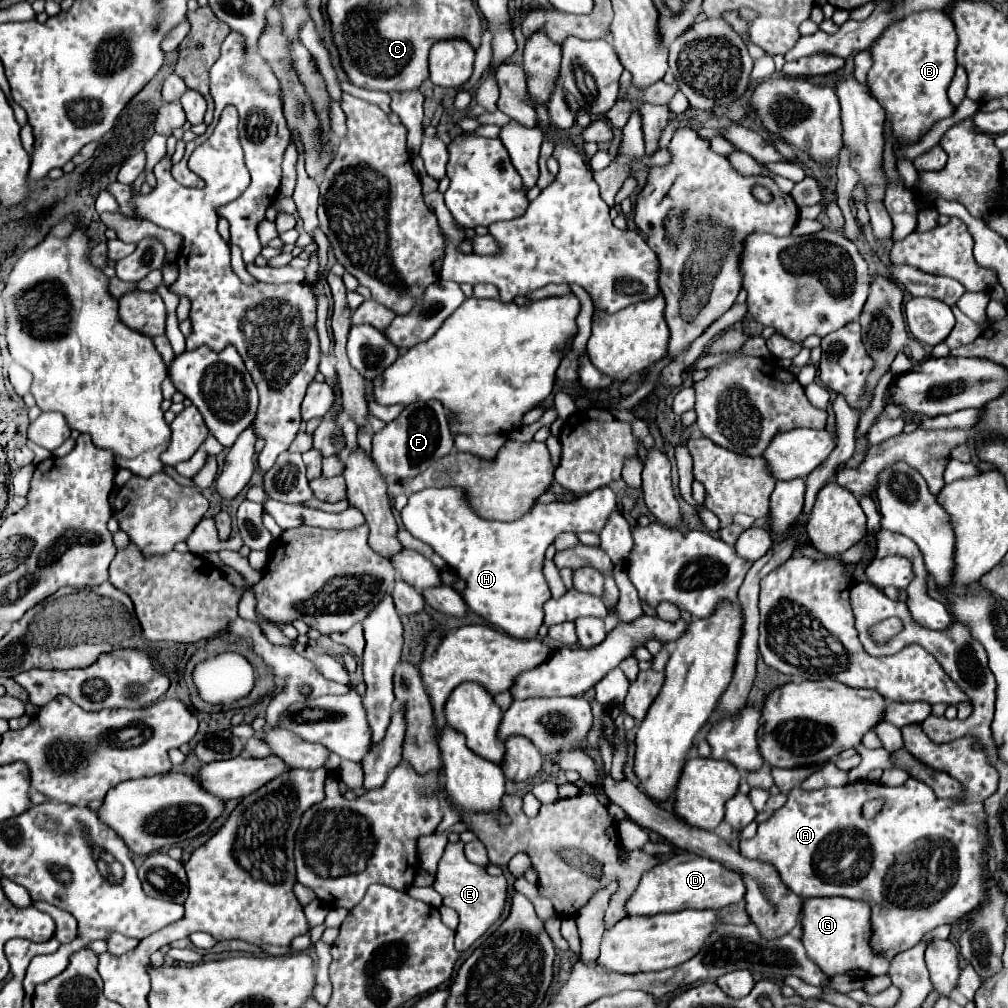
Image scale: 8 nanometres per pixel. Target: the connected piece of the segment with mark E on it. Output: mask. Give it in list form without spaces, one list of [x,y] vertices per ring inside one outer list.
[[[448,843],[442,859],[438,861],[436,883],[434,889],[442,895],[444,905],[452,907],[458,917],[460,925],[456,929],[456,949],[466,951],[480,935],[488,931],[488,927],[500,917],[504,903],[506,903],[506,879],[504,875],[492,877],[488,875],[486,867],[474,865],[464,855],[464,843]]]

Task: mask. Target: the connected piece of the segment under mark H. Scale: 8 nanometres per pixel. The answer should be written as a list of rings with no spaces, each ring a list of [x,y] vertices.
[[[440,487],[440,489],[422,489],[418,493],[412,493],[408,499],[408,505],[402,509],[402,521],[404,521],[404,527],[416,539],[428,543],[446,561],[446,565],[452,567],[460,575],[460,579],[464,579],[466,587],[464,587],[462,599],[474,613],[478,613],[482,619],[500,627],[502,631],[506,631],[508,635],[516,639],[534,639],[538,635],[540,625],[544,623],[542,607],[552,597],[550,587],[542,573],[546,547],[550,547],[562,532],[600,533],[616,509],[618,507],[616,507],[614,491],[610,487],[600,487],[588,495],[578,497],[572,503],[538,503],[522,519],[504,523],[494,519],[488,521],[476,515],[476,511],[466,499],[466,491],[454,489],[454,487]]]

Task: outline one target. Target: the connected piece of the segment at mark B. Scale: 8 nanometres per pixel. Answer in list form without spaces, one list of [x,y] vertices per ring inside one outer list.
[[[920,11],[920,13],[914,13],[914,15],[894,23],[892,27],[888,27],[878,37],[878,41],[870,47],[872,67],[866,75],[866,83],[872,91],[872,95],[876,97],[876,101],[886,111],[886,121],[890,123],[890,139],[892,139],[894,147],[898,147],[902,141],[906,141],[906,143],[920,141],[932,129],[934,123],[954,115],[956,107],[950,103],[946,91],[950,87],[954,69],[956,69],[956,45],[958,45],[958,39],[956,39],[954,23],[946,13]]]

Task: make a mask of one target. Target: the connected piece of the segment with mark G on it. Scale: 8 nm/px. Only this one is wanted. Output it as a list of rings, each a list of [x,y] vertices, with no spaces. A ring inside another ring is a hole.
[[[814,897],[802,909],[806,955],[828,975],[874,977],[888,973],[888,959],[870,947],[870,903],[846,897]]]

